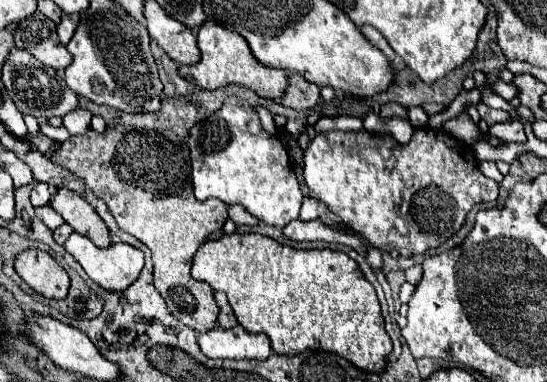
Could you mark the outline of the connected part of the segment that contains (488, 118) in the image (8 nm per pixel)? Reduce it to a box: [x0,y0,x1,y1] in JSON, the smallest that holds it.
[476,104,512,126]

